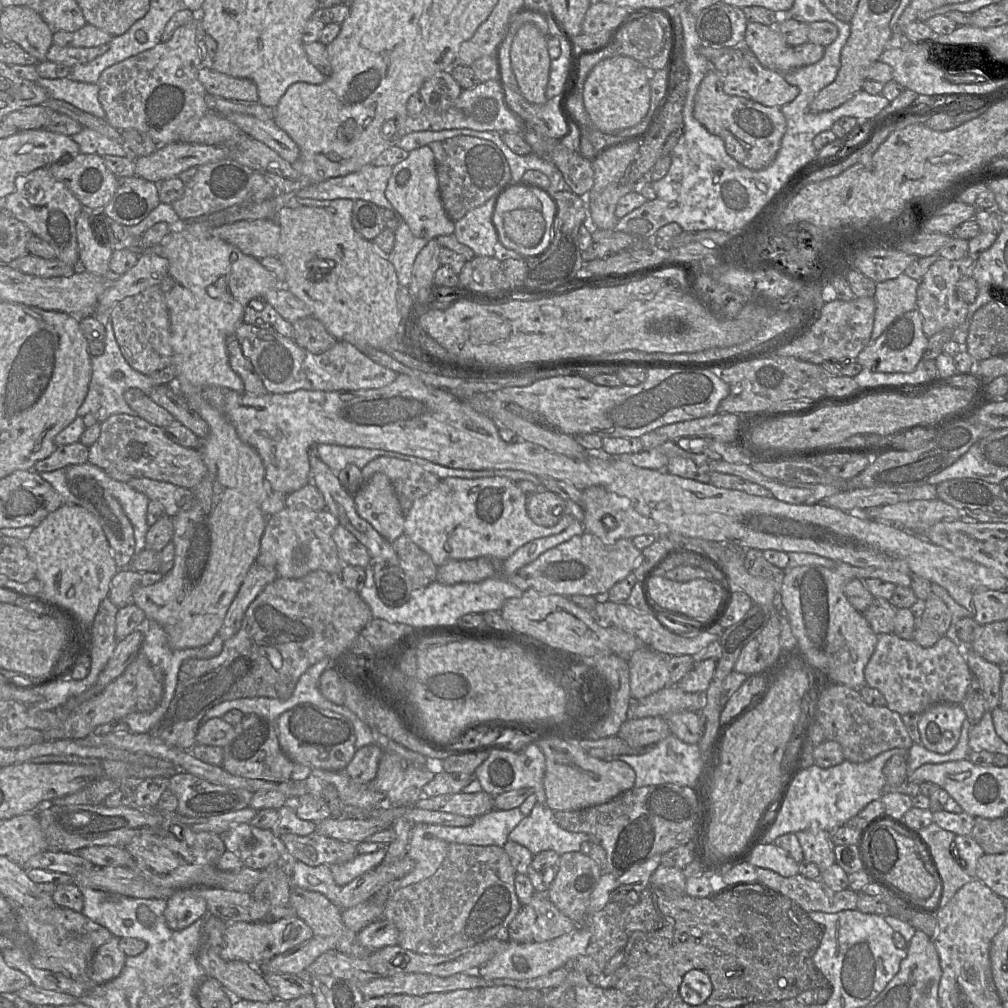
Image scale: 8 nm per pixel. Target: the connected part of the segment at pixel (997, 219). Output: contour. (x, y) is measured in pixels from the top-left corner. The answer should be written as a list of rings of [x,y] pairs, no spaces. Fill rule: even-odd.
[[[977,210],[974,219],[978,223],[979,233],[968,240],[968,256],[977,261],[979,256],[997,239],[1006,216],[996,210]]]

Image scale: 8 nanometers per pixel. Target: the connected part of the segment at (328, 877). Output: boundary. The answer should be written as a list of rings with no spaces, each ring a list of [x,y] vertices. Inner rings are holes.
[[[296,860],[290,883],[301,889],[320,892],[336,903],[341,887],[335,883],[330,868],[326,864],[309,866]]]

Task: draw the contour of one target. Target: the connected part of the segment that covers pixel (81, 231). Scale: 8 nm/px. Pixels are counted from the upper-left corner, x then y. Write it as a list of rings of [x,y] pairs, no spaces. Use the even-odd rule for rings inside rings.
[[[81,210],[76,217],[75,228],[77,235],[79,268],[98,275],[109,275],[109,260],[114,247],[111,246],[108,237],[104,243],[99,243],[94,239],[90,226],[90,214],[83,210]]]

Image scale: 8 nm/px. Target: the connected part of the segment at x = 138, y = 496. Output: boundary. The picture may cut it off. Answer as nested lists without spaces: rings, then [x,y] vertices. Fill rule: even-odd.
[[[112,478],[106,482],[106,489],[118,500],[125,515],[130,520],[134,530],[135,554],[139,554],[146,547],[146,534],[149,528],[146,514],[150,500],[143,493],[131,488],[126,482]]]

